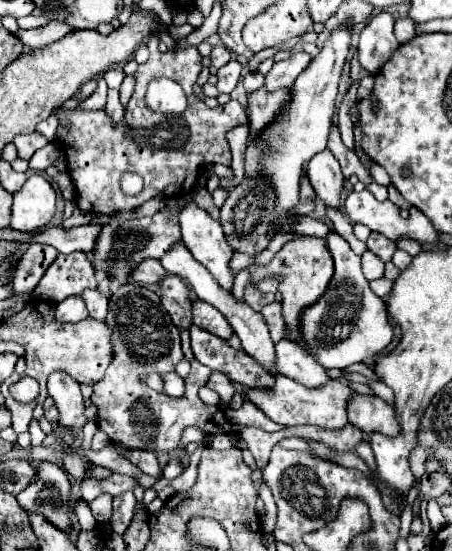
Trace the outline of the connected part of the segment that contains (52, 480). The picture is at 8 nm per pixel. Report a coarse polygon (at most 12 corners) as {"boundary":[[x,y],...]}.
{"boundary":[[31,461],[37,479],[17,495],[23,509],[69,531],[69,477]]}

